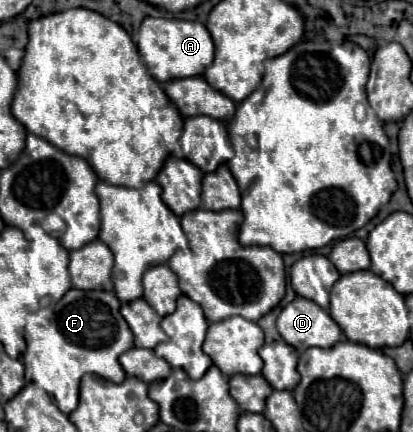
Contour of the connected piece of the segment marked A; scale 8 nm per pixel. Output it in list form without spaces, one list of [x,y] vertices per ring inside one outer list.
[[[146,17],[140,25],[138,51],[150,75],[158,83],[168,83],[170,79],[184,79],[190,75],[202,75],[206,67],[214,61],[212,35],[200,21]]]

